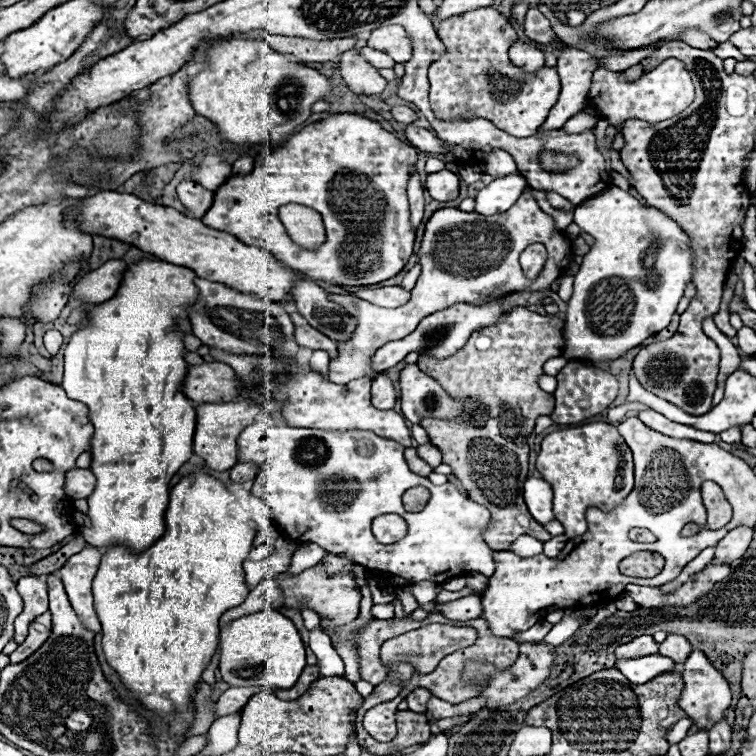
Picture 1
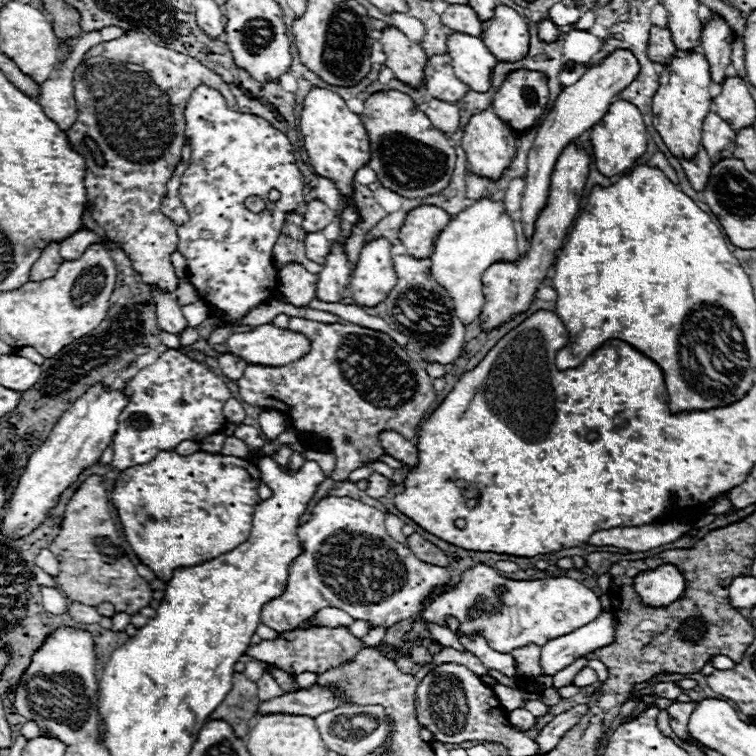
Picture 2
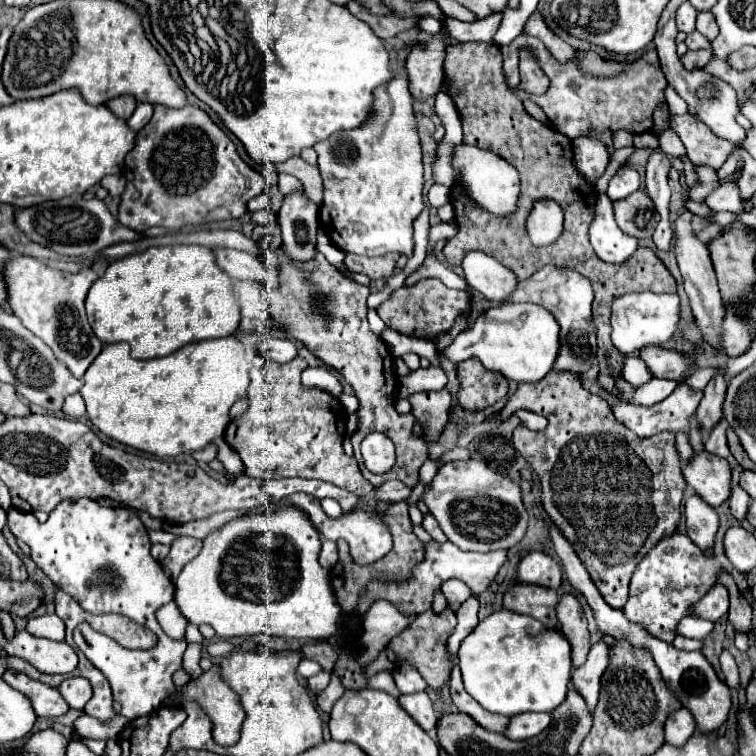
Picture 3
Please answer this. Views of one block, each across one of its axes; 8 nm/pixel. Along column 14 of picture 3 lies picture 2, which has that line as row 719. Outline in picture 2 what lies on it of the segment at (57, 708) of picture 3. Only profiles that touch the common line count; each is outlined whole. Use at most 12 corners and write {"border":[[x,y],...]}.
{"border":[[674,702],[666,708],[672,716],[672,730],[686,742],[694,702]]}

